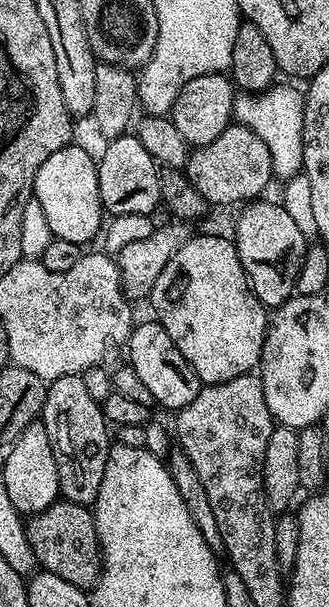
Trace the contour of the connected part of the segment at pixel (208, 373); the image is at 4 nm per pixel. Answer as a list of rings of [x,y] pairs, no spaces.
[[[191,236],[164,264],[164,272],[150,289],[154,317],[180,348],[180,356],[204,384],[232,380],[251,373],[262,361],[268,310],[255,296],[229,237]]]

